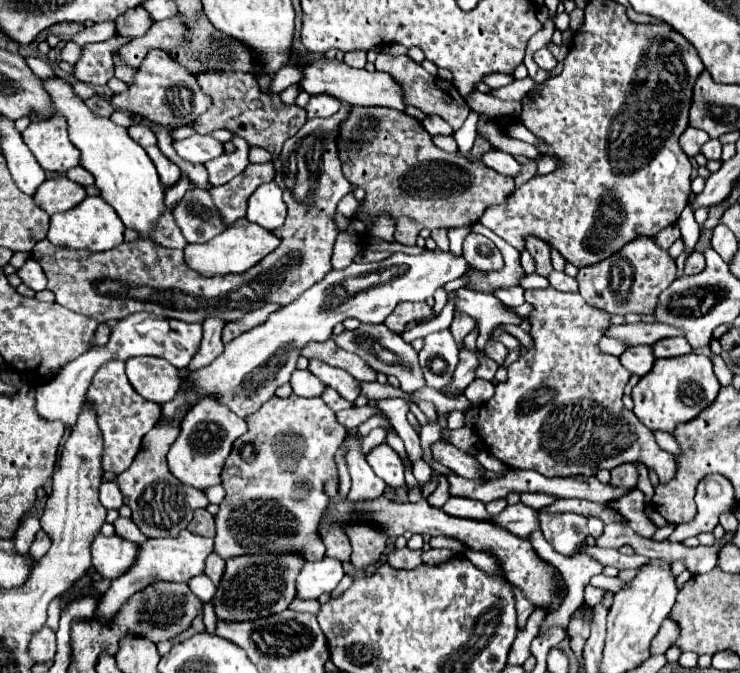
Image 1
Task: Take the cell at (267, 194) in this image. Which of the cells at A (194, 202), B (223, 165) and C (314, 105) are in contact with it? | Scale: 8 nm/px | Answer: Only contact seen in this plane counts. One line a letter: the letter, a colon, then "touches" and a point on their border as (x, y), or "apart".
A: apart
B: apart
C: apart

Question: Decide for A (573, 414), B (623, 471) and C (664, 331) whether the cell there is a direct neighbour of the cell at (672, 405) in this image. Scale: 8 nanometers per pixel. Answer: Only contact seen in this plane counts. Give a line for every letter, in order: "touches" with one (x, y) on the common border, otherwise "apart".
A: touches (641, 421)
B: apart
C: apart

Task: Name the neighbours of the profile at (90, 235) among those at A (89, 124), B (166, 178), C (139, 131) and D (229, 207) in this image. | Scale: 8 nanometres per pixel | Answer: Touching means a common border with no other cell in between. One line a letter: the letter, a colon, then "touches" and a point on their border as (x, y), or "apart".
A: touches (113, 210)
B: apart
C: apart
D: apart

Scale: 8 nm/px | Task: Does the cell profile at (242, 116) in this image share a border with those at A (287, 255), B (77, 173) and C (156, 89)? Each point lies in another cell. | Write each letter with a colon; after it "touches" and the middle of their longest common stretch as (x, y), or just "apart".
A: touches (290, 138)
B: apart
C: touches (206, 97)

